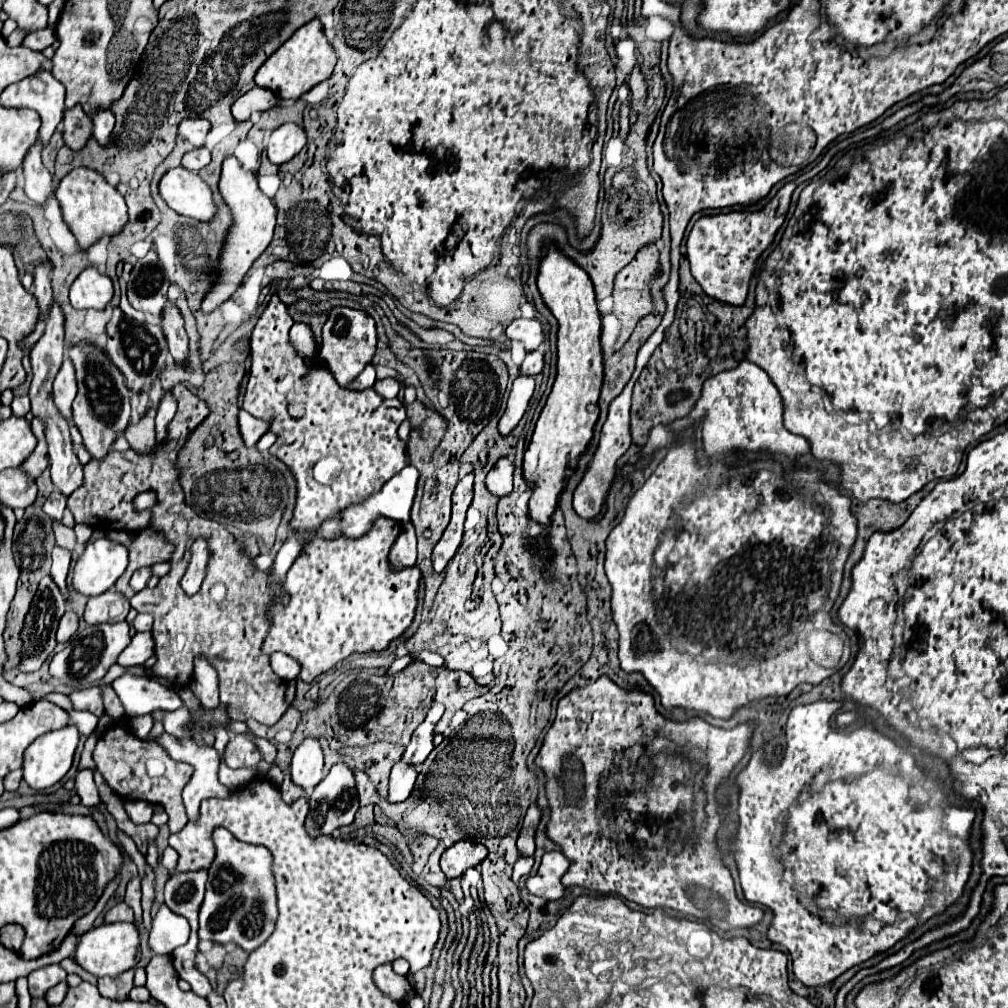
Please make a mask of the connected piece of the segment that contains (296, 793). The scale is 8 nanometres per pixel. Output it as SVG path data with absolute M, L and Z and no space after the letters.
M289 774L284 778L282 786L280 786L280 790L282 790L284 802L288 802L288 804L290 804L290 802L294 802L296 798L300 798L300 796L306 796L306 792L292 782Z

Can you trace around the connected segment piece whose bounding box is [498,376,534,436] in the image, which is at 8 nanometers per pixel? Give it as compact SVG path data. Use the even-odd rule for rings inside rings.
M518 376L514 380L512 392L508 396L506 412L504 412L504 416L500 418L500 424L498 424L498 430L500 430L502 436L510 434L516 428L516 424L520 422L520 418L524 416L524 412L528 408L532 394L534 394L534 378L532 376Z

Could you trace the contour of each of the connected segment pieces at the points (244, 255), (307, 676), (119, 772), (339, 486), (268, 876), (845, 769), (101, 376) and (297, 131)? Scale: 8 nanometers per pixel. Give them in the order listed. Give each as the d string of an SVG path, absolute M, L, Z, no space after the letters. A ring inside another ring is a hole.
M230 156L224 160L222 164L222 176L220 176L220 194L224 196L224 200L228 202L232 216L234 216L234 226L226 238L224 244L224 254L220 256L220 270L218 270L218 284L214 284L214 288L206 294L204 302L202 302L202 310L204 312L212 312L214 308L218 308L222 304L222 286L226 292L234 292L244 274L248 272L248 268L254 264L254 260L268 248L268 244L272 242L272 232L274 232L274 224L276 224L276 204L262 194L262 190L258 188L258 180L254 172L248 172L240 166L240 162L236 160L236 156Z
M380 518L376 526L368 532L368 536L358 540L336 538L332 542L324 542L320 538L312 540L304 554L292 564L288 570L288 578L284 582L284 590L290 594L288 604L272 606L272 630L264 640L266 654L284 652L296 658L302 664L300 678L304 682L314 682L316 676L336 666L336 662L348 658L354 652L380 652L388 648L392 640L396 640L412 622L416 608L416 592L420 582L420 570L404 568L400 572L392 572L388 568L388 552L396 536L400 534L400 524Z
M125 721L112 724L100 736L96 750L94 750L94 762L100 774L104 776L104 780L108 782L108 786L124 800L144 800L144 802L162 806L170 816L168 820L170 834L176 834L186 826L188 818L186 818L186 810L182 804L182 788L192 778L192 772L194 772L192 766L170 760L166 750L158 746L156 742L144 742L136 738L128 730L128 722Z
M274 294L252 332L252 340L256 342L252 344L250 340L252 372L244 410L254 418L272 420L270 432L278 434L278 440L270 448L270 454L290 466L296 476L298 500L290 530L314 532L324 518L330 518L336 510L344 510L348 502L360 502L360 498L374 494L396 472L408 466L406 442L398 438L398 426L404 422L406 410L398 398L386 400L374 388L362 392L344 390L326 366L316 364L312 370L304 370L304 358L290 344L288 332L294 322L286 312L288 308ZM328 454L340 458L344 470L332 486L320 486L312 478L312 466Z
M224 828L214 830L216 858L208 870L206 896L200 908L200 940L218 944L234 942L246 952L262 946L276 924L276 894L272 882L272 858L264 846L236 842Z
M824 698L812 704L794 706L786 722L786 748L780 764L768 764L764 760L764 748L752 754L748 766L736 776L738 828L728 840L728 850L734 856L746 902L772 910L774 918L770 922L766 938L774 944L782 944L788 950L796 968L796 978L808 988L830 984L852 966L858 966L874 958L876 954L890 950L916 926L952 906L962 896L964 884L968 882L968 876L972 872L973 855L968 838L976 816L974 808L963 807L961 810L960 806L951 803L947 803L945 809L942 808L941 803L942 800L946 801L946 796L940 780L928 776L922 768L916 766L914 756L903 745L908 744L907 741L888 727L879 712L868 708L861 718L862 723L858 722L852 728L834 728L830 722L840 708L842 702ZM820 770L832 771L832 780L828 780L820 790L802 792ZM782 810L788 810L788 814L782 838L778 842L778 858L782 862L782 868L794 874L794 884L806 886L806 892L810 896L810 904L806 904L808 910L804 910L804 906L796 902L796 890L792 890L792 884L782 880L780 862L776 862L772 834ZM825 910L836 912L838 925L854 922L856 926L826 926L824 922L820 922L820 918L814 916L818 914L825 919Z
M72 346L68 350L70 360L74 362L76 368L76 378L78 378L78 394L72 404L72 420L76 428L82 434L82 444L90 452L92 458L104 458L114 440L126 430L128 420L130 420L130 394L128 388L124 386L124 378L120 370L108 362L108 356L102 354L94 346Z
M284 124L276 128L268 138L268 160L276 166L292 160L306 144L306 132L298 124Z

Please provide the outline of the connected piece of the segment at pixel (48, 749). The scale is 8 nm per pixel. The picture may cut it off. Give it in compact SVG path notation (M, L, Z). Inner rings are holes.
M70 722L66 728L46 732L24 750L24 780L30 788L42 790L60 782L72 766L78 744L78 728Z

